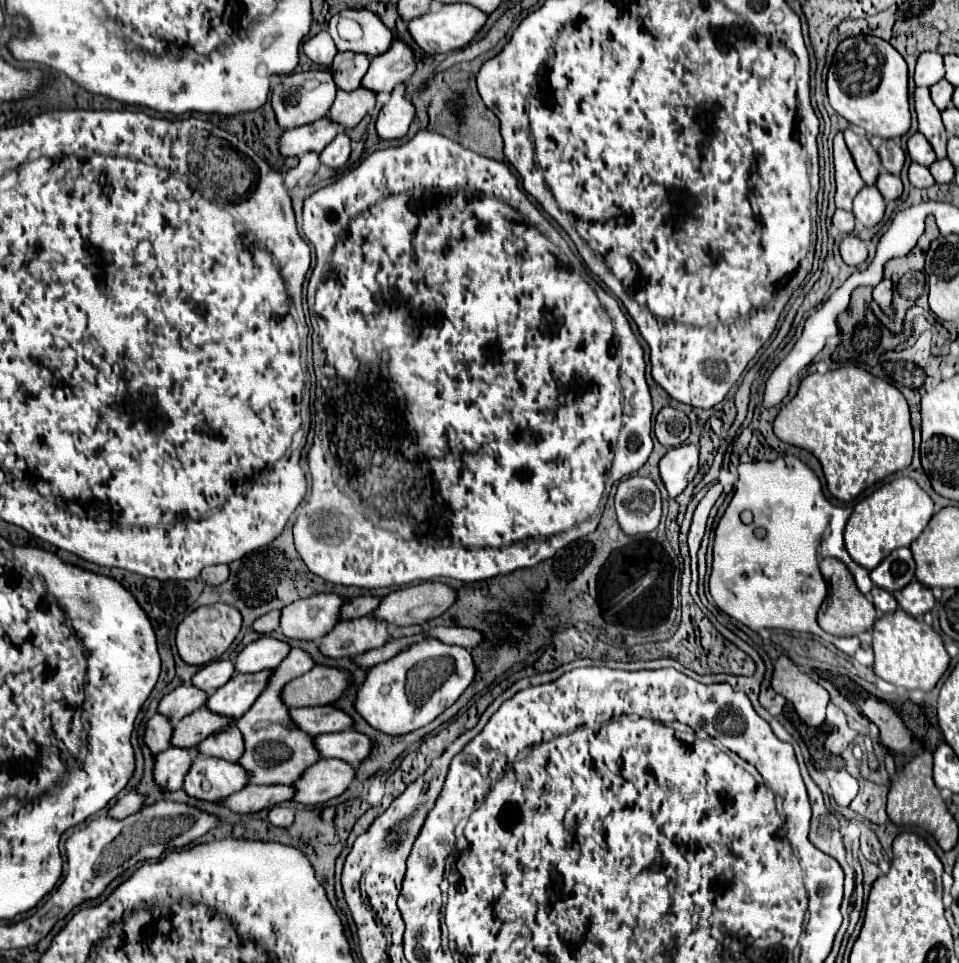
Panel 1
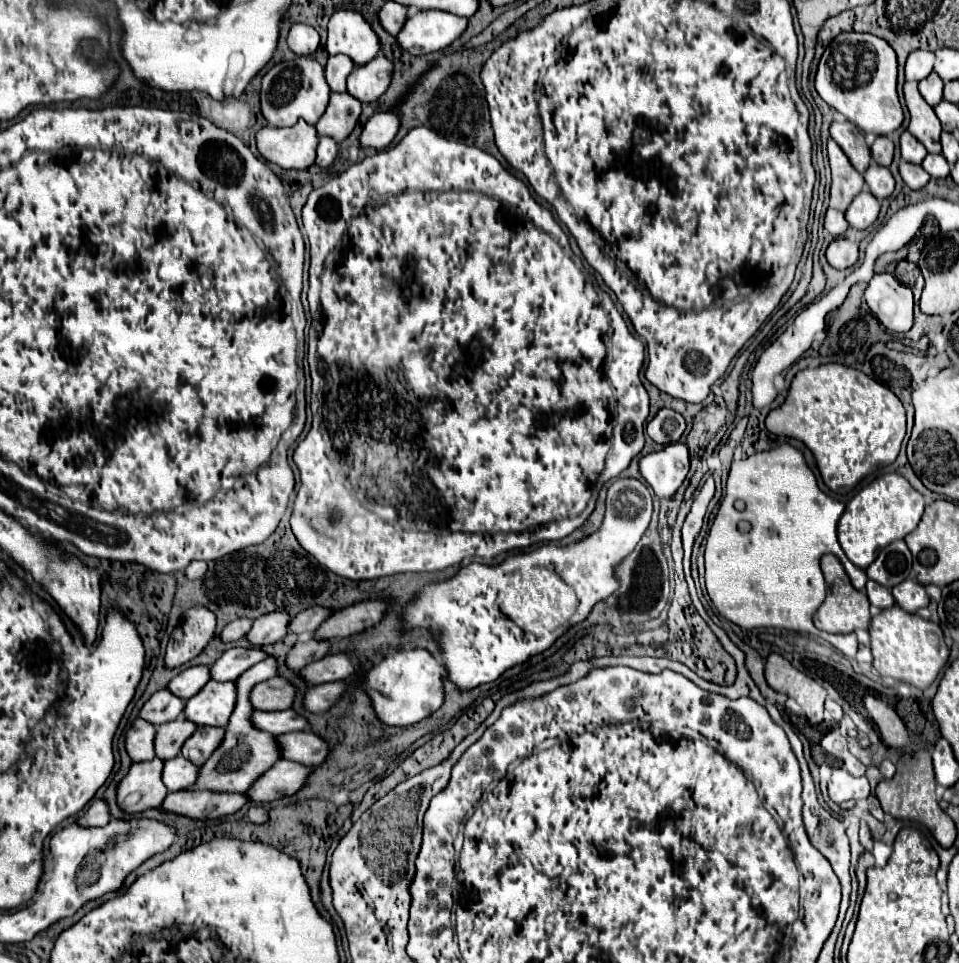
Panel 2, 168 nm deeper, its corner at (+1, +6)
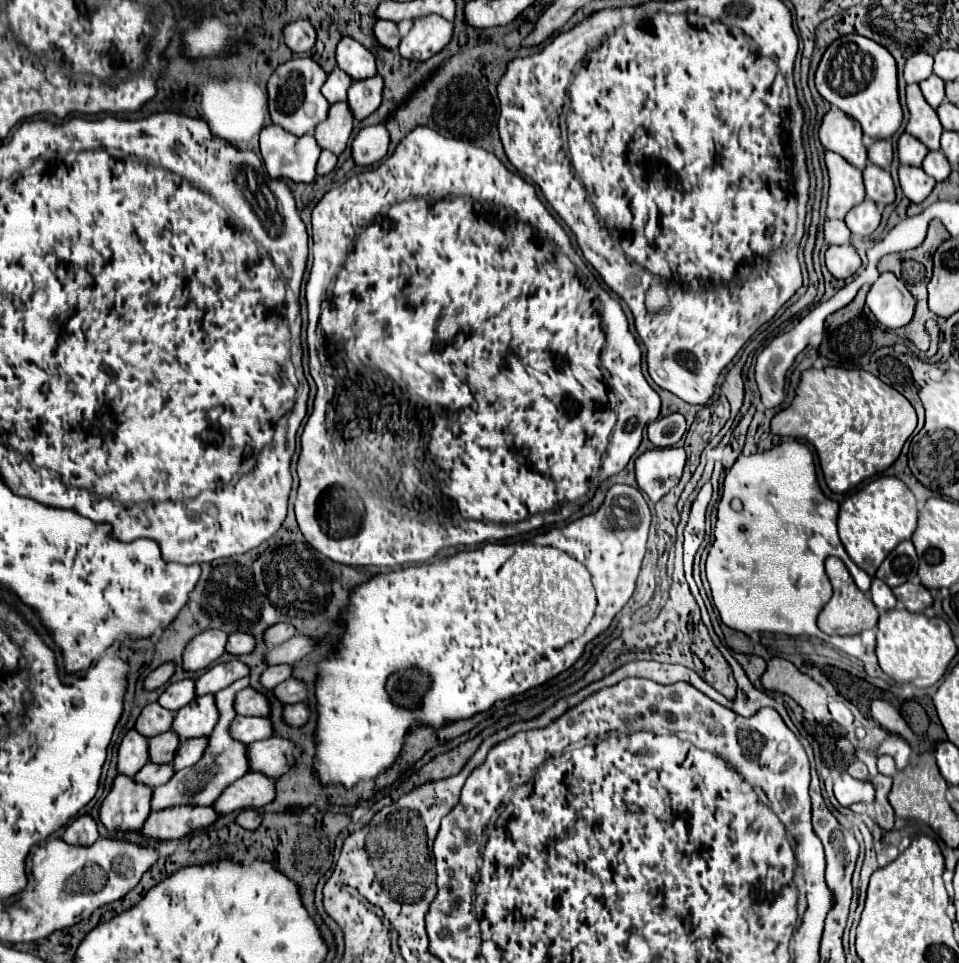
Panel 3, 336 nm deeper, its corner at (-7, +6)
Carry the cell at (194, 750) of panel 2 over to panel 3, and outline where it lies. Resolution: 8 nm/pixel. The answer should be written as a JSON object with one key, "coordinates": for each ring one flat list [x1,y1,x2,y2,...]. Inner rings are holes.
{"coordinates":[[205,737,189,739,189,741,181,741,179,747,177,747,177,753,175,753,173,761,171,761,173,769,179,771,179,769,185,769,185,767,195,765,195,763,203,757,205,747,207,747,207,739,205,739]]}

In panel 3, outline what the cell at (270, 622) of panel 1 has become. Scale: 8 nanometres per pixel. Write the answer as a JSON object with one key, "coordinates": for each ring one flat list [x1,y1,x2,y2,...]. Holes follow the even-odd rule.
{"coordinates":[[207,629,195,635,183,651,183,671,193,673,207,669,215,659,219,659,225,653,225,643,227,635,223,631]]}

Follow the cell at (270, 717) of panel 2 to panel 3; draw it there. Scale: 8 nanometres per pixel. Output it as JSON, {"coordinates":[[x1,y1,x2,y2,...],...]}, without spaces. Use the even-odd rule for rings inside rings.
{"coordinates":[[237,715,233,719,233,725,229,725,229,735,235,741,249,745,253,741,271,737,273,729,271,729,271,721,267,717,241,717,241,715]]}

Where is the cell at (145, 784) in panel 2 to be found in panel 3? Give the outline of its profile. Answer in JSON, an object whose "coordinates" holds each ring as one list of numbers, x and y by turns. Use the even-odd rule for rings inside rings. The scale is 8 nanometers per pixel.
{"coordinates":[[117,775,113,789,99,809,99,821,107,831,135,831,141,829,151,813,151,791,147,785,135,783,131,777]]}

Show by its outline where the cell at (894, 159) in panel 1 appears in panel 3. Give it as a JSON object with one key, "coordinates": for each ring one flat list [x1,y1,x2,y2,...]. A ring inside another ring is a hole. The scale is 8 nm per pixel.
{"coordinates":[[875,141,867,149,867,159,869,159,869,163,873,163,881,169,889,169,889,165,893,161,893,145,889,141]]}

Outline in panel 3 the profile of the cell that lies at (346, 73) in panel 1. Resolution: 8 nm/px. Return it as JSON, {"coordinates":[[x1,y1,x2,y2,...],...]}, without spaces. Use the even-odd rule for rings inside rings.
{"coordinates":[[333,69,333,73,329,73,325,85,323,85,323,95,325,99,333,105,333,103,339,103,339,101,347,101,347,89,351,85,351,77,341,71,341,69]]}

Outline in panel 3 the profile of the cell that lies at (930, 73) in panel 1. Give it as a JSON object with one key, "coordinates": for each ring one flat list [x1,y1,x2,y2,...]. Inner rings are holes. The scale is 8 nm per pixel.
{"coordinates":[[915,53,905,63,905,81,907,83,919,83,925,81,933,73,933,57,927,53]]}

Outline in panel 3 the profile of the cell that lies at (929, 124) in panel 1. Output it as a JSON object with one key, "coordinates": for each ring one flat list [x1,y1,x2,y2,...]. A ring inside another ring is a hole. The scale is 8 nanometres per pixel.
{"coordinates":[[907,85,907,109,909,109,909,123,905,131,917,137,931,151,937,151,943,127,939,123,937,113,927,105,919,85]]}

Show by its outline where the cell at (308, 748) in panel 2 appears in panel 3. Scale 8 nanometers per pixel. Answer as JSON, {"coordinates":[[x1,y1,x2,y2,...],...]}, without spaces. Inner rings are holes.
{"coordinates":[[269,737,247,745,249,749,249,771,265,773,265,777,277,779,295,763,295,745,281,737]]}

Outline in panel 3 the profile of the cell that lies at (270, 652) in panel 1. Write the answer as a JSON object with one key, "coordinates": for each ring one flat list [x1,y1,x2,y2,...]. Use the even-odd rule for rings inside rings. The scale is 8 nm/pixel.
{"coordinates":[[233,659,229,663,219,663,219,665,213,665,207,673,203,673,201,677,195,679,195,695,201,697,201,695,215,695,217,691,229,687,231,683,235,683,237,679,241,677,247,677,249,675,249,669,247,665,243,665,241,661]]}

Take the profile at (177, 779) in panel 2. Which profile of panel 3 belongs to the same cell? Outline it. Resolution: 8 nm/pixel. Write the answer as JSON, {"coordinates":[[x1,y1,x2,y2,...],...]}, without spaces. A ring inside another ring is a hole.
{"coordinates":[[147,763,139,773,133,775,133,781,149,785,149,787,157,787,167,783,173,777,173,767,171,765,155,765,155,763]]}

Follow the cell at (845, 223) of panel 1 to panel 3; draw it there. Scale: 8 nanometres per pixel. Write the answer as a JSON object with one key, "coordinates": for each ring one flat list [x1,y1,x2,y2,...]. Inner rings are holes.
{"coordinates":[[827,219,825,221,825,243,827,245,845,245,847,241,849,241,849,229,845,227,845,221]]}

